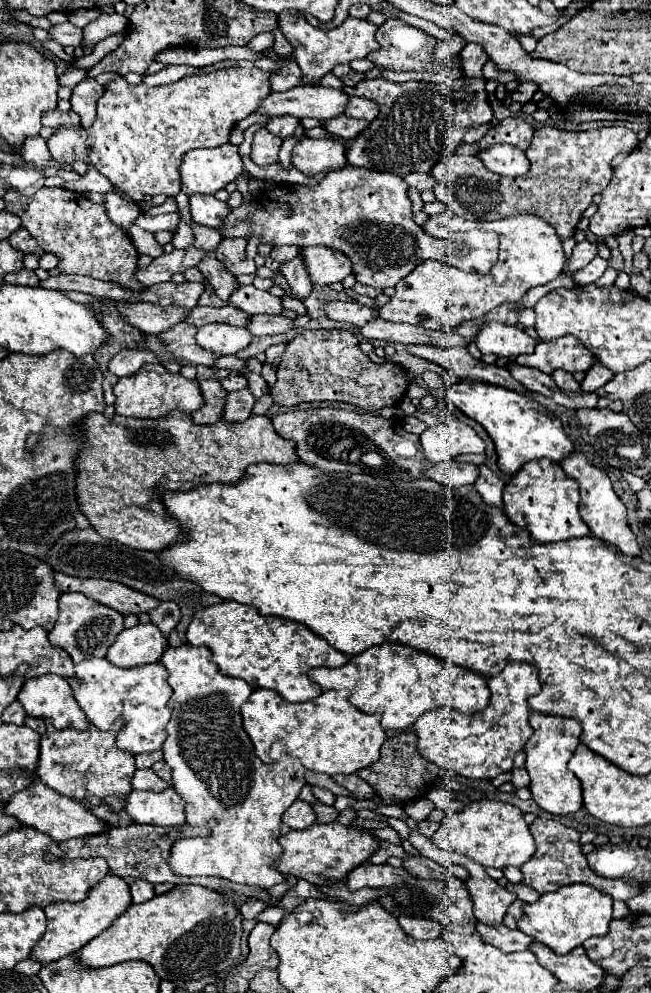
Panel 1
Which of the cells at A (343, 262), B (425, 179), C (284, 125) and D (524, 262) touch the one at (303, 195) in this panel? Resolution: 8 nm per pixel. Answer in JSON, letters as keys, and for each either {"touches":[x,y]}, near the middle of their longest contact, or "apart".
{"A":{"touches":[337,250]},"B":{"touches":[405,182]},"C":"apart","D":{"touches":[422,262]}}

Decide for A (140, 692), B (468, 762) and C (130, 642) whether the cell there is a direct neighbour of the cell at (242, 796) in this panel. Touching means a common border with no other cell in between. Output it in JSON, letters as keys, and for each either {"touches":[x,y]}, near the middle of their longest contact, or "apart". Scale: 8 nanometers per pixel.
{"A":{"touches":[168,702]},"B":"apart","C":{"touches":[163,653]}}

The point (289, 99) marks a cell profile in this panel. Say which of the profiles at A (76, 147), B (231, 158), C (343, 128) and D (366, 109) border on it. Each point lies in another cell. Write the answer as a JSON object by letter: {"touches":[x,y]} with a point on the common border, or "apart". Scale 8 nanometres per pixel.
{"A":{"touches":[260,101]},"B":"apart","C":{"touches":[333,117]},"D":{"touches":[347,104]}}

